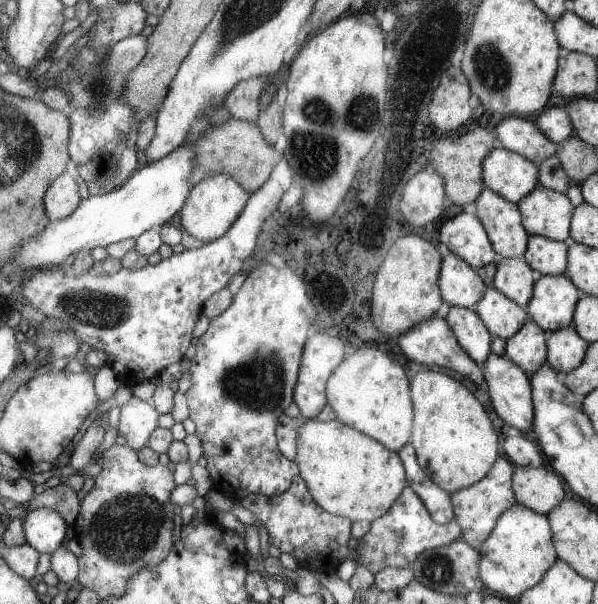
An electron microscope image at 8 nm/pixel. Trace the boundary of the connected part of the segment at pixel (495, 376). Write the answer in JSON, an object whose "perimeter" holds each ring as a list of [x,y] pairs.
{"perimeter":[[[489,352],[485,363],[482,364],[485,381],[487,382],[490,404],[504,424],[514,431],[524,435],[533,426],[533,401],[532,387],[529,385],[529,377],[514,361],[506,358],[504,354],[497,355]]]}

